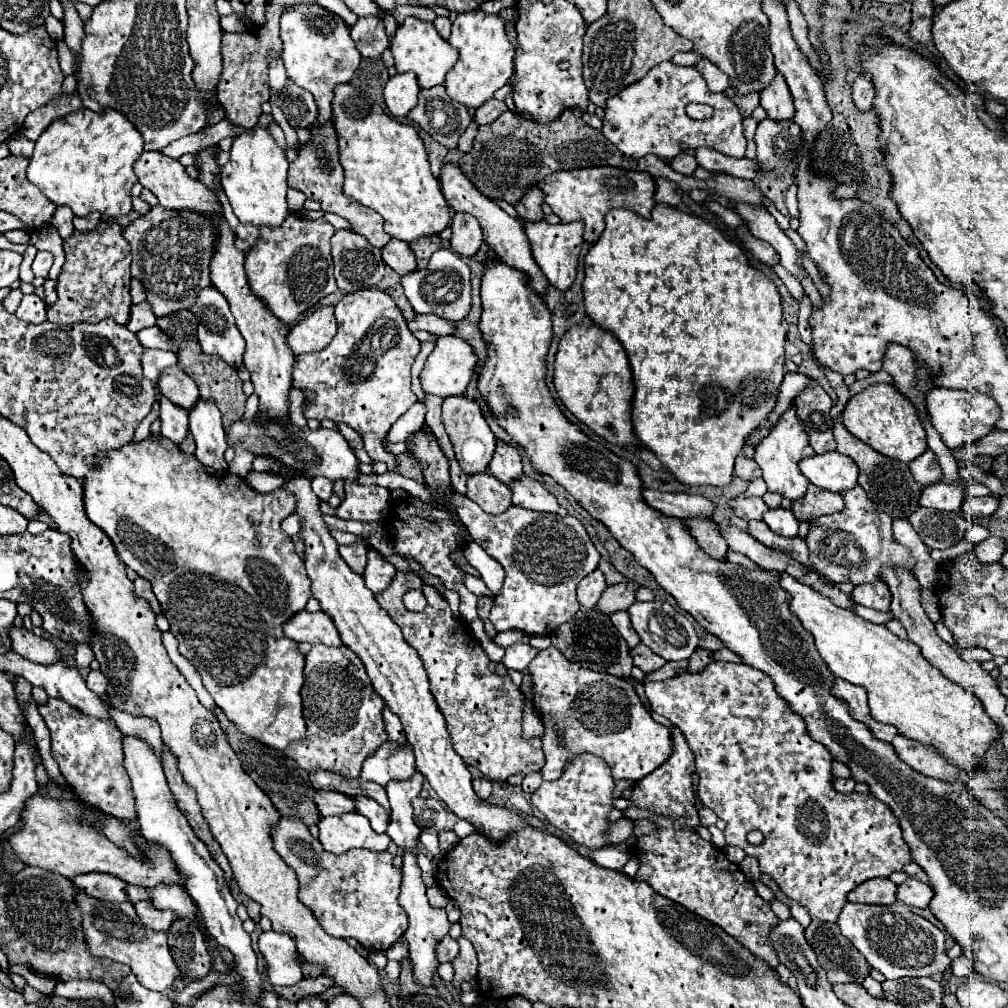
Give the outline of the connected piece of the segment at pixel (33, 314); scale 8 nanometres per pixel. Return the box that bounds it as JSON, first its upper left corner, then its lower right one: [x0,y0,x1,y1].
[15,295,47,323]

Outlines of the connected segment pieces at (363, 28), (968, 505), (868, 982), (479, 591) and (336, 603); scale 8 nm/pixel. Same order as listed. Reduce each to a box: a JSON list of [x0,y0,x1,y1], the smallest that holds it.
[[351,15,389,57],[963,497,999,521],[863,977,885,999],[465,575,493,597],[283,477,527,843]]

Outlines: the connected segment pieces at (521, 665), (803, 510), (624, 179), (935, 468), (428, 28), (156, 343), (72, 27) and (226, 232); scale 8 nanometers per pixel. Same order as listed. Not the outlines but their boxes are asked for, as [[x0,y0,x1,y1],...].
[[503,643,537,671],[791,485,843,521],[541,167,655,243],[909,449,941,485],[391,17,459,89],[137,327,177,353],[63,1,83,55],[209,217,295,419]]

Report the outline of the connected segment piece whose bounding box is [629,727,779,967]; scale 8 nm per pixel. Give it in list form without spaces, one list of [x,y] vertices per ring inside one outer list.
[[[675,727],[671,735],[675,743],[671,759],[667,759],[663,767],[655,769],[645,779],[639,779],[639,783],[633,785],[633,793],[629,797],[635,807],[647,809],[657,815],[657,819],[653,821],[657,825],[657,831],[637,839],[635,857],[639,859],[639,869],[635,873],[635,879],[649,883],[659,895],[719,925],[753,955],[761,957],[771,967],[777,967],[779,957],[771,945],[769,933],[779,923],[779,919],[771,911],[771,905],[755,893],[753,883],[743,875],[739,865],[731,863],[727,855],[721,853],[721,849],[717,849],[715,845],[701,841],[701,837],[695,837],[697,827],[701,825],[693,791],[695,761],[683,733]]]

